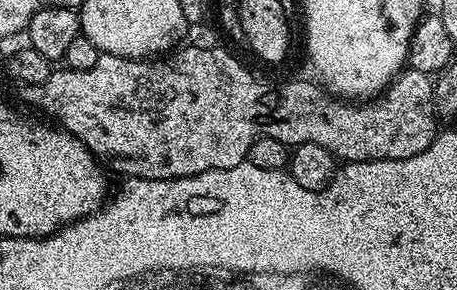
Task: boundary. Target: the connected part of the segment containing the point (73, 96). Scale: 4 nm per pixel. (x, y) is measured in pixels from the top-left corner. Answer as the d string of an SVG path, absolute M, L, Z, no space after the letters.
M188 45L154 61L100 54L93 67L85 71L60 69L52 69L40 86L22 87L24 100L52 114L54 121L85 143L104 167L112 166L127 178L169 180L233 168L247 161L249 148L259 138L281 140L289 148L310 142L321 144L344 163L372 162L375 158L405 160L425 152L441 130L435 112L435 78L410 68L400 70L387 89L370 100L344 100L318 81L266 82L250 74L225 48L202 50Z

